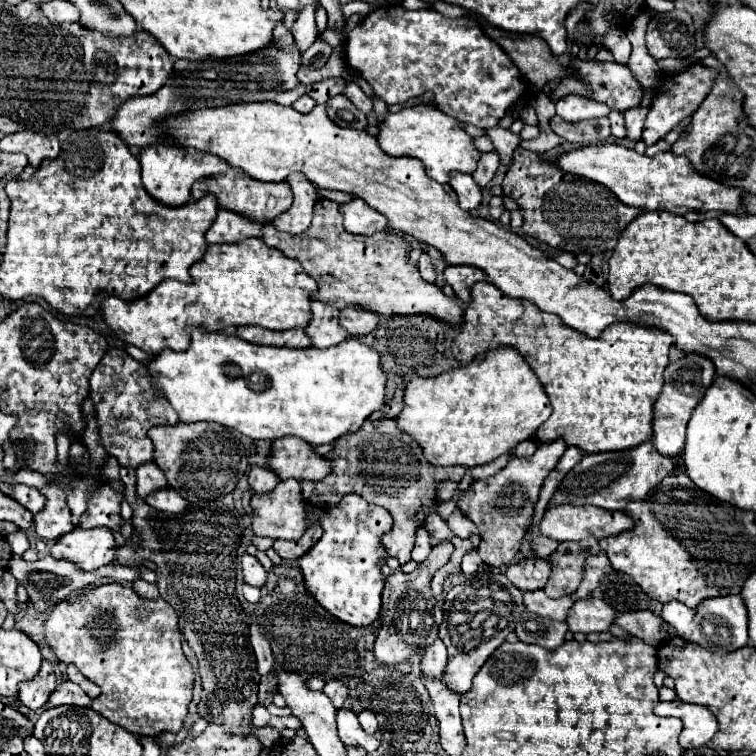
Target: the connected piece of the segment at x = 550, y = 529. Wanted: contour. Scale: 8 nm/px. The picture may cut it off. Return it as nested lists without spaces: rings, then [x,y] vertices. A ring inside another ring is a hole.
[[[560,505],[560,507],[550,507],[544,513],[544,519],[540,523],[540,531],[546,537],[552,537],[556,541],[582,541],[586,537],[614,537],[622,531],[628,531],[634,527],[634,521],[630,519],[628,511],[608,511],[600,509],[594,505],[584,505],[584,507],[572,507],[572,505]]]

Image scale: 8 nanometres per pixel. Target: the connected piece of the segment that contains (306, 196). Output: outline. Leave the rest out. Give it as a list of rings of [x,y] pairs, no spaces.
[[[292,173],[288,177],[288,185],[292,189],[294,203],[286,213],[278,215],[272,225],[278,231],[286,231],[292,235],[304,233],[312,221],[312,211],[314,211],[314,205],[318,201],[316,187],[302,173]]]

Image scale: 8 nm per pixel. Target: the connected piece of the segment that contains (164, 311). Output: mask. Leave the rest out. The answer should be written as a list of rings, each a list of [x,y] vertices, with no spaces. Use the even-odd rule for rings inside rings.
[[[250,237],[232,245],[209,245],[202,261],[192,265],[192,285],[166,279],[146,297],[140,297],[136,301],[122,301],[110,295],[102,301],[102,315],[110,329],[122,341],[146,351],[148,355],[158,355],[164,349],[186,351],[190,347],[190,327],[198,327],[206,333],[222,331],[228,325],[260,325],[264,329],[306,329],[306,325],[310,323],[310,295],[316,289],[316,281],[304,273],[302,265],[296,259],[290,259],[282,251],[268,247],[262,239]]]

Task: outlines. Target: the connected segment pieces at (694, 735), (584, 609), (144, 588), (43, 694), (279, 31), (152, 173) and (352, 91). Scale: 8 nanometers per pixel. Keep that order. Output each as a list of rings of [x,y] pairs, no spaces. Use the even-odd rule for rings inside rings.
[[[674,699],[670,703],[660,701],[654,707],[654,715],[678,717],[684,723],[682,733],[678,737],[678,743],[682,745],[682,749],[706,745],[714,737],[714,733],[718,731],[718,721],[710,711],[706,711],[706,707],[688,705],[688,703],[678,701],[678,699]]]
[[[586,597],[574,601],[566,623],[572,633],[608,633],[614,619],[616,611],[610,605],[606,605],[602,599]]]
[[[144,579],[134,581],[134,591],[136,591],[140,597],[144,597],[144,599],[156,599],[156,597],[158,597],[158,587],[146,583]]]
[[[48,661],[42,663],[42,669],[40,673],[28,681],[28,683],[22,683],[20,685],[20,693],[18,693],[18,699],[22,705],[26,705],[28,709],[36,711],[36,709],[42,709],[50,697],[50,693],[56,689],[56,675],[54,675],[54,669]]]
[[[280,23],[274,28],[273,41],[278,47],[294,44],[293,35]]]
[[[148,147],[140,155],[140,167],[142,167],[142,185],[148,191],[152,199],[166,207],[182,207],[190,201],[190,187],[194,181],[204,177],[214,177],[220,173],[226,173],[230,165],[224,159],[218,159],[210,153],[198,153],[190,147]]]
[[[346,83],[346,89],[344,89],[344,95],[364,113],[372,113],[372,99],[368,99],[362,89],[356,85],[356,83]]]

